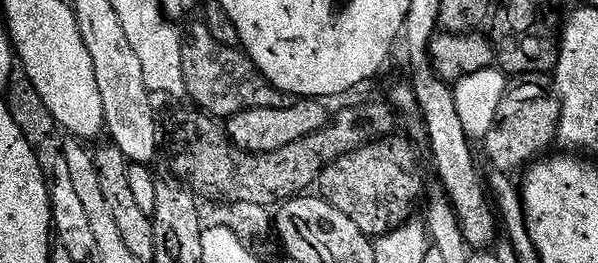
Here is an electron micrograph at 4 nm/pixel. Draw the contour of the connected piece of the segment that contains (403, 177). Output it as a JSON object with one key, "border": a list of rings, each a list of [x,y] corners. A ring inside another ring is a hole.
{"border":[[[398,136],[383,137],[336,159],[324,166],[316,182],[322,200],[336,207],[336,211],[348,215],[348,219],[352,219],[352,223],[356,223],[356,227],[360,227],[360,231],[371,239],[391,233],[411,220],[410,208],[422,193],[422,169],[418,166],[418,153]]]}

